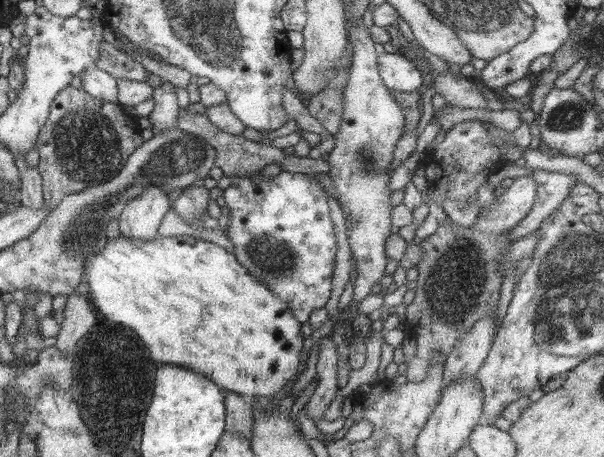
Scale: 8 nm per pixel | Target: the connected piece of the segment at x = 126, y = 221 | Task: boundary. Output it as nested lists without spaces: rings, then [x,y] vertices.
[[[152,185],[130,199],[118,218],[120,235],[139,241],[155,238],[161,220],[172,207],[167,198],[169,192],[160,185]]]

